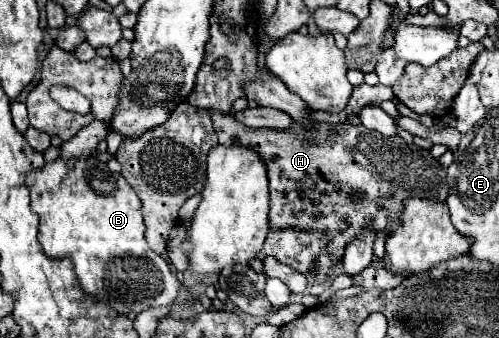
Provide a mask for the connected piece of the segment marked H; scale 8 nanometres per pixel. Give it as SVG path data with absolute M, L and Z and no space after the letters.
M215 110L213 126L221 146L241 144L255 150L265 162L271 194L269 226L273 232L279 228L299 228L303 232L325 234L327 244L319 260L311 266L311 272L305 274L317 284L331 280L331 270L341 262L343 248L363 228L371 228L375 238L381 234L389 238L401 224L407 198L445 202L449 196L445 168L439 160L429 150L407 144L397 134L383 136L351 122L315 122L315 128L291 124L285 130L249 128L229 114Z

